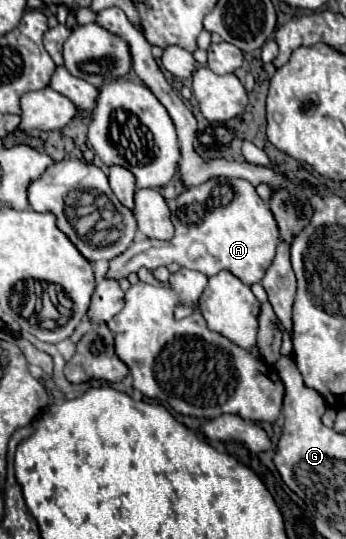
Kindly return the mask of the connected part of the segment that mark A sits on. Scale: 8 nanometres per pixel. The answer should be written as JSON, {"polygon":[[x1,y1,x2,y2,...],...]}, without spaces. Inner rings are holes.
{"polygon":[[216,177,194,187,186,187,176,197,172,223,176,231,170,241,136,239,122,255,118,255,118,259,110,261,106,277,120,281,122,277,136,273,140,267,152,271,160,265,178,263,180,267,200,271,208,277,226,269,242,283,252,285,264,277,266,269,274,261,278,227,268,205,244,179]]}

